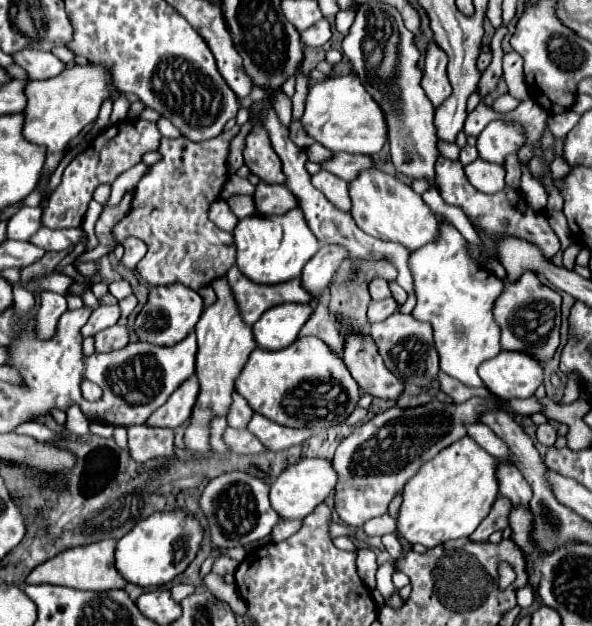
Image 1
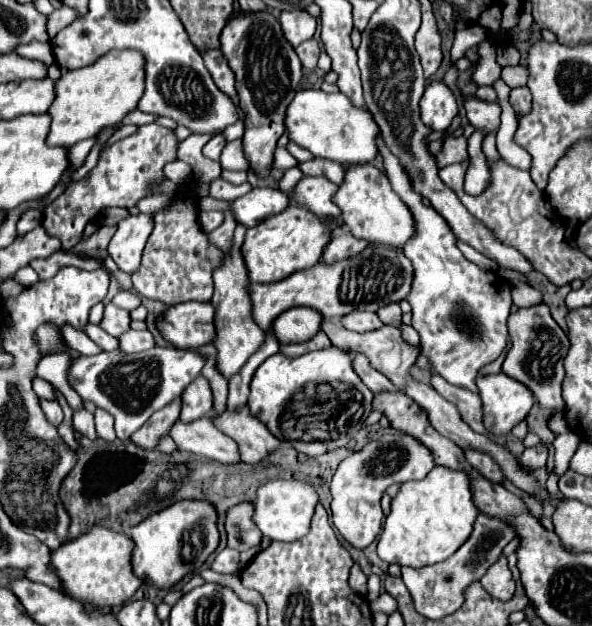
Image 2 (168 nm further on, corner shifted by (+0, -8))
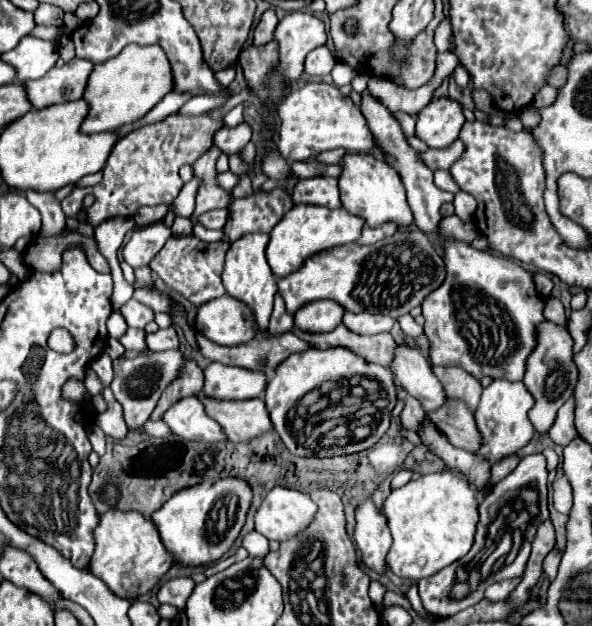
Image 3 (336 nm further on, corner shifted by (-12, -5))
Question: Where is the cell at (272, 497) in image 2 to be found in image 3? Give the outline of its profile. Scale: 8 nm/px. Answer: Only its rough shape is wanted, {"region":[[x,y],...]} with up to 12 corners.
{"region":[[274,487],[256,531],[288,541],[316,515],[308,493]]}

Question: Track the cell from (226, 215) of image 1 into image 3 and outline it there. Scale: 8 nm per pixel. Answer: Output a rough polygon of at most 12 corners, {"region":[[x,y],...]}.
{"region":[[214,209],[198,217],[208,229],[224,229],[228,209]]}

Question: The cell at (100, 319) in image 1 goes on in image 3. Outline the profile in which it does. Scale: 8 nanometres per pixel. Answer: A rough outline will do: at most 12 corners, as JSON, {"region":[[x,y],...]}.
{"region":[[134,299],[122,307],[128,327],[144,329],[154,313]]}

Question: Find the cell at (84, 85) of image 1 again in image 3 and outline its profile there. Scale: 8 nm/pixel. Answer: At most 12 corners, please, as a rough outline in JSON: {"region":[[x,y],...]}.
{"region":[[160,45],[92,69],[82,133],[142,119],[172,87]]}

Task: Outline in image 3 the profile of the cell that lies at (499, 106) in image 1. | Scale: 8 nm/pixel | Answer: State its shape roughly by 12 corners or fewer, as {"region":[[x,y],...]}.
{"region":[[552,85],[536,93],[532,105],[544,107],[556,99],[556,89]]}

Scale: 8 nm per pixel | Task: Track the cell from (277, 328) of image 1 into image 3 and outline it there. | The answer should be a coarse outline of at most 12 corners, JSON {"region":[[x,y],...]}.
{"region":[[312,301],[294,313],[302,331],[332,331],[344,309],[334,301]]}

